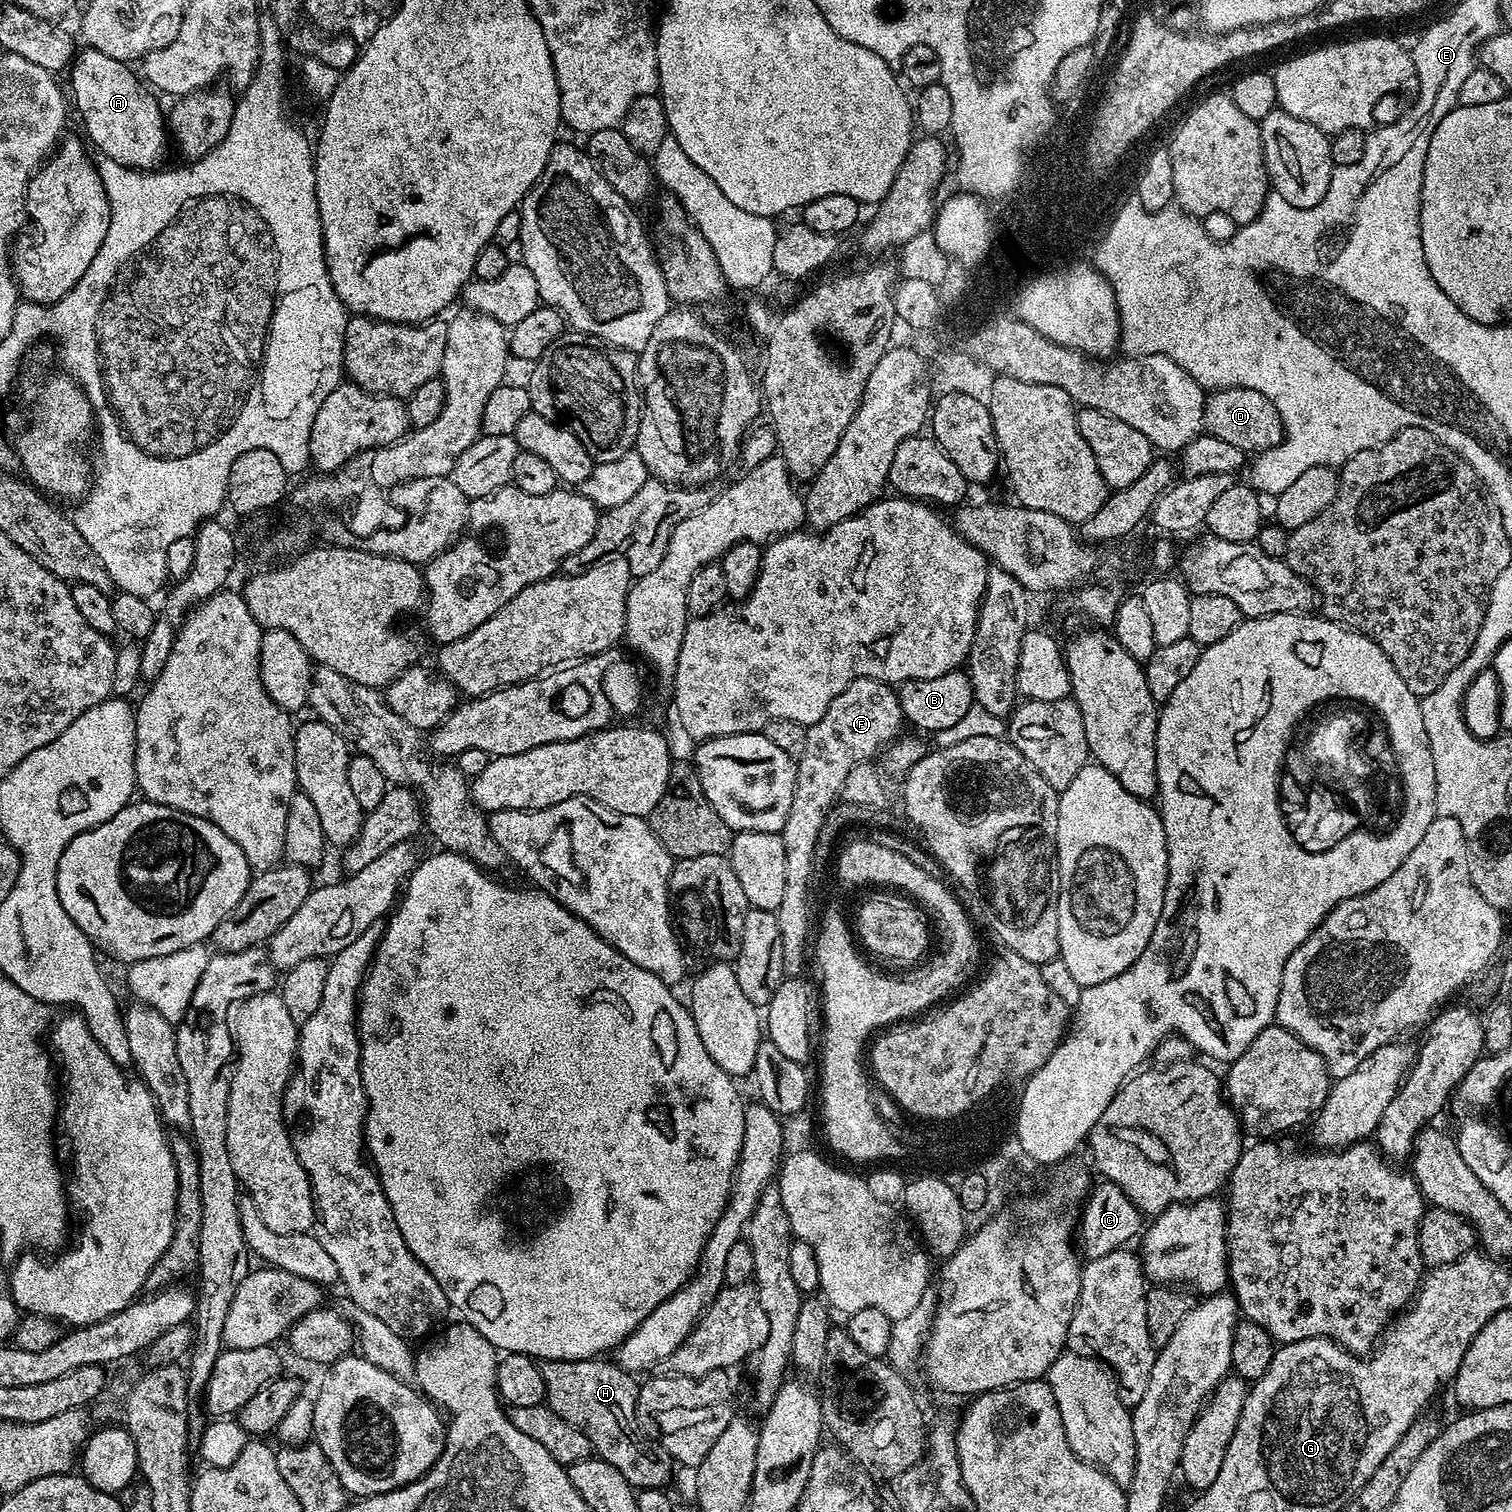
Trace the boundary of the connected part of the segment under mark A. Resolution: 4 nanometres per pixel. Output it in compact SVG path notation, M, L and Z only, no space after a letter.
M85 47L83 50L77 51L71 65L70 65L70 73L72 72L72 92L70 88L70 96L74 101L74 112L80 115L80 120L84 123L84 132L83 135L86 137L87 143L89 145L96 144L97 153L100 156L105 156L106 158L110 158L114 162L118 162L122 166L126 166L127 168L139 168L141 170L152 170L157 167L156 164L160 159L164 156L164 151L167 150L168 144L170 148L170 133L166 127L166 112L165 109L160 109L160 104L156 99L158 99L157 93L153 91L151 87L139 75L136 76L131 72L129 65L125 63L125 61L119 60L118 58L110 58L106 54L102 54L96 48Z

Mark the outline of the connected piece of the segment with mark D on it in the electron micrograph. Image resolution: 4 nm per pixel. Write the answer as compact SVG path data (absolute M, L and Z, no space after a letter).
M1218 388L1209 391L1204 397L1204 432L1214 438L1222 438L1222 442L1230 442L1233 446L1238 446L1246 454L1259 454L1268 448L1278 446L1284 439L1284 427L1270 398L1266 394L1258 394L1258 390L1249 388Z

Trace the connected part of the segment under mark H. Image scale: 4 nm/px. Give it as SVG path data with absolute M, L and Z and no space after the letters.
M608 1358L591 1360L541 1360L540 1373L548 1407L566 1418L570 1426L586 1434L589 1449L599 1459L610 1462L633 1488L664 1488L672 1476L674 1461L668 1451L638 1430L636 1394L638 1380Z

